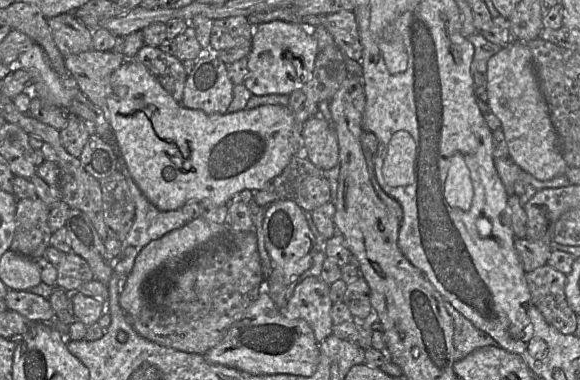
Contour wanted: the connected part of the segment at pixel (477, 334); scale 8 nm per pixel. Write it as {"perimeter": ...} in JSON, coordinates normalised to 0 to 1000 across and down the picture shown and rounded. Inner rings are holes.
{"perimeter":[[[766,782],[766,805],[781,847],[781,908],[784,953],[798,945],[821,918],[855,911],[853,895],[822,866],[807,839],[790,821]]]}

